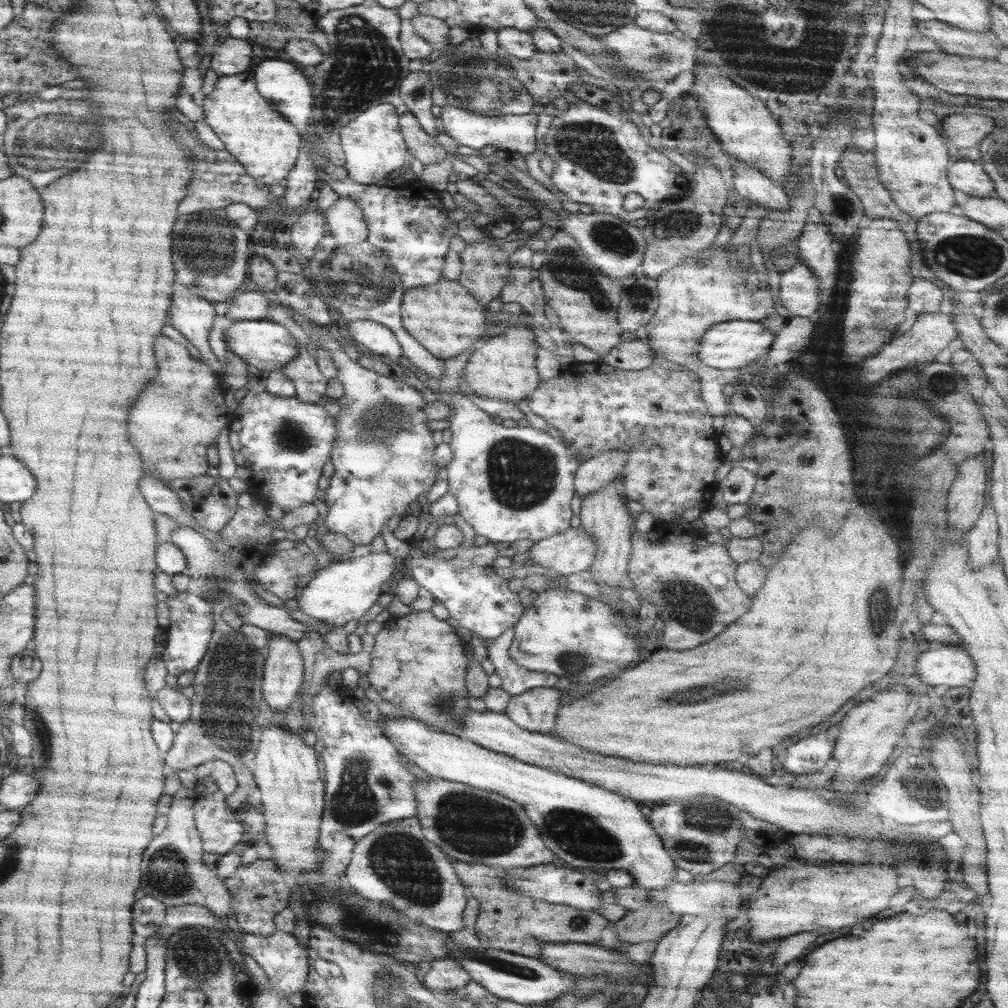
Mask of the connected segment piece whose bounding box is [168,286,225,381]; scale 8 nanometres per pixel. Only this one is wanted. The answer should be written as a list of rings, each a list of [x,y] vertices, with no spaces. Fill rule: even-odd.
[[[180,286],[174,290],[170,310],[168,310],[170,326],[173,326],[185,336],[200,352],[200,362],[212,368],[222,381],[225,373],[222,372],[222,363],[208,345],[208,334],[216,318],[214,302],[210,302],[197,295],[188,287]]]

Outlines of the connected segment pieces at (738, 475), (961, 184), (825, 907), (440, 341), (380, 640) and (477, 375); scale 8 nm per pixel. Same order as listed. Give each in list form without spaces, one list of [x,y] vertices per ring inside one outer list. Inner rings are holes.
[[[734,466],[726,474],[726,477],[718,483],[717,487],[722,492],[722,500],[724,502],[727,502],[727,504],[744,505],[748,498],[750,498],[755,484],[755,473],[743,467]]]
[[[959,160],[948,167],[947,177],[955,190],[968,194],[968,196],[988,198],[995,190],[995,184],[984,172],[979,162]]]
[[[794,860],[782,866],[778,874],[768,874],[762,880],[762,888],[749,900],[748,926],[750,942],[772,942],[798,932],[816,930],[840,930],[852,926],[862,918],[874,916],[888,908],[890,898],[898,892],[898,874],[892,868],[882,866],[842,866],[832,864],[828,868],[812,866]]]
[[[440,277],[434,284],[405,290],[401,302],[403,327],[430,354],[446,360],[458,356],[470,344],[480,344],[486,332],[484,308],[458,281]]]
[[[412,611],[408,615],[388,619],[379,633],[371,651],[371,667],[368,671],[370,686],[378,691],[386,702],[408,712],[410,717],[438,732],[461,736],[461,722],[472,711],[468,707],[469,692],[465,685],[468,668],[466,644],[451,621],[438,620],[430,611]]]
[[[517,315],[512,316],[514,318],[509,318],[508,327],[502,334],[490,338],[488,342],[482,341],[484,346],[470,355],[466,367],[463,368],[462,377],[465,378],[468,390],[480,398],[518,404],[536,390],[540,377],[536,372],[537,342],[530,330],[531,326],[518,322]]]

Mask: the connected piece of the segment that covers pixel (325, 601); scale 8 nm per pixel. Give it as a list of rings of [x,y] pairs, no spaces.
[[[387,552],[370,553],[367,556],[337,558],[335,562],[316,573],[296,599],[309,621],[320,626],[344,627],[350,620],[359,620],[383,594],[382,584],[393,578],[396,557]]]

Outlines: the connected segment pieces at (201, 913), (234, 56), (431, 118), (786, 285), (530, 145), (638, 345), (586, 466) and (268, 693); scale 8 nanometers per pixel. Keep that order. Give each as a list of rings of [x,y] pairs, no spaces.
[[[184,904],[166,909],[162,926],[152,938],[167,940],[176,931],[188,927],[217,927],[216,918],[210,910],[196,904]]]
[[[227,36],[221,39],[218,52],[213,54],[210,68],[221,77],[244,72],[250,66],[250,62],[252,62],[252,46],[248,42]]]
[[[408,73],[400,83],[399,95],[406,108],[412,113],[430,136],[438,135],[436,130],[436,116],[430,111],[432,108],[432,82],[429,73]]]
[[[796,263],[780,274],[779,303],[788,310],[790,317],[809,318],[814,315],[819,307],[818,295],[818,281],[807,266]]]
[[[447,102],[441,107],[440,117],[444,126],[443,132],[454,138],[460,146],[468,146],[474,150],[496,146],[497,150],[505,150],[509,155],[516,152],[523,157],[536,150],[537,110],[525,115],[484,116]]]
[[[634,339],[630,342],[622,341],[600,358],[600,362],[622,370],[640,370],[648,368],[655,359],[655,354],[648,343]]]
[[[608,450],[584,461],[576,470],[573,487],[582,499],[591,492],[602,490],[619,479],[626,466],[626,453],[622,450]]]
[[[270,634],[270,651],[263,666],[261,693],[274,714],[284,716],[298,694],[304,675],[304,663],[297,641],[285,634]]]

